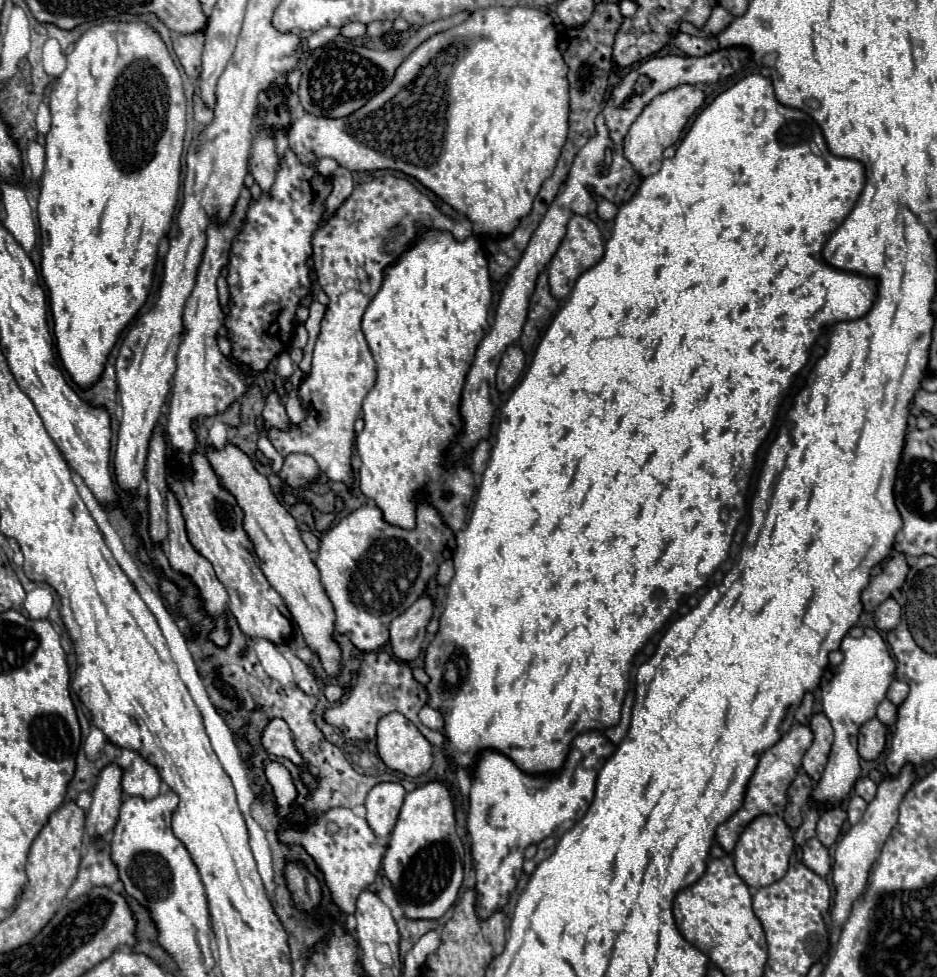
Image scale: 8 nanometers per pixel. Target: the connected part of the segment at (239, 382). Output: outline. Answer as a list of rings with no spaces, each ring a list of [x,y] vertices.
[[[243,186],[241,196],[237,204],[233,206],[231,216],[225,222],[211,222],[207,228],[207,246],[201,260],[201,266],[197,270],[197,282],[187,298],[185,312],[183,312],[183,340],[177,352],[177,372],[173,376],[173,388],[171,388],[171,406],[169,406],[169,422],[167,422],[167,434],[173,450],[177,452],[177,460],[181,464],[189,464],[189,454],[195,452],[195,432],[191,430],[191,422],[197,416],[213,416],[223,412],[231,402],[239,400],[247,386],[245,376],[237,372],[231,360],[227,360],[219,348],[217,348],[217,330],[223,326],[225,314],[221,312],[219,300],[217,300],[217,276],[223,266],[227,266],[229,248],[233,236],[239,232],[245,220],[247,204],[251,200],[251,192],[247,186]]]

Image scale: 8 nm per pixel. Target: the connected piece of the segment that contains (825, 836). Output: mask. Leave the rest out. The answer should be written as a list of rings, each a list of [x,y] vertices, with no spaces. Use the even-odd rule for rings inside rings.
[[[833,808],[827,812],[821,812],[819,816],[819,824],[817,824],[817,838],[823,846],[833,846],[839,838],[841,832],[841,824],[847,818],[847,814],[841,808]]]

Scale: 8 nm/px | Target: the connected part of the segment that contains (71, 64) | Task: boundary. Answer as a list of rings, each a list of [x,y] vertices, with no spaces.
[[[105,22],[105,24],[89,28],[75,42],[73,50],[67,56],[67,68],[57,78],[55,88],[51,92],[49,108],[51,108],[53,122],[51,122],[49,134],[45,136],[47,162],[45,162],[45,172],[41,178],[41,194],[39,194],[37,208],[41,249],[40,271],[45,280],[45,286],[49,290],[49,304],[51,304],[51,314],[53,314],[53,330],[55,330],[59,358],[65,370],[69,372],[69,376],[73,378],[73,382],[79,388],[87,390],[99,382],[109,352],[113,350],[125,326],[135,318],[139,308],[145,304],[151,282],[153,282],[157,246],[161,238],[167,236],[171,222],[173,222],[175,206],[179,200],[179,186],[181,186],[179,174],[181,174],[181,154],[183,154],[183,136],[185,136],[185,94],[183,94],[179,70],[175,68],[175,62],[169,56],[167,46],[163,44],[161,36],[155,30],[147,28],[143,22],[129,22],[129,24]]]

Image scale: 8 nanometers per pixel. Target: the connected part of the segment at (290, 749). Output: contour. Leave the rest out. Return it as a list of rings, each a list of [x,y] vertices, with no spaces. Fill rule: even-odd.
[[[277,718],[277,720],[269,722],[269,726],[263,732],[261,744],[263,744],[263,748],[269,754],[273,754],[273,756],[285,756],[285,758],[293,760],[295,764],[301,764],[301,756],[295,750],[293,740],[291,740],[291,730],[289,730],[289,726],[283,720]]]

